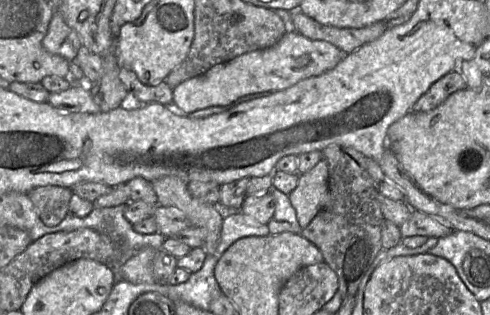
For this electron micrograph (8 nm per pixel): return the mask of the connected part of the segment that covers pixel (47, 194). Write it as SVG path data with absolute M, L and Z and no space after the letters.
M43 186L29 191L27 195L41 221L46 226L55 226L67 216L73 193L70 188Z

